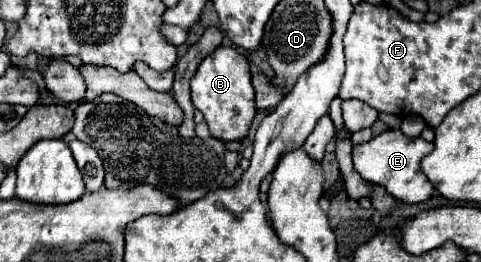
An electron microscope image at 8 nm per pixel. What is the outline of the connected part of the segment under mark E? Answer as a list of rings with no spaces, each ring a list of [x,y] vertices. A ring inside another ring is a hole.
[[[387,130],[369,142],[353,148],[353,166],[361,178],[373,186],[383,186],[393,198],[405,204],[419,204],[431,198],[433,184],[421,172],[421,158],[433,150],[433,142],[423,140],[421,136],[409,138],[401,130]]]

